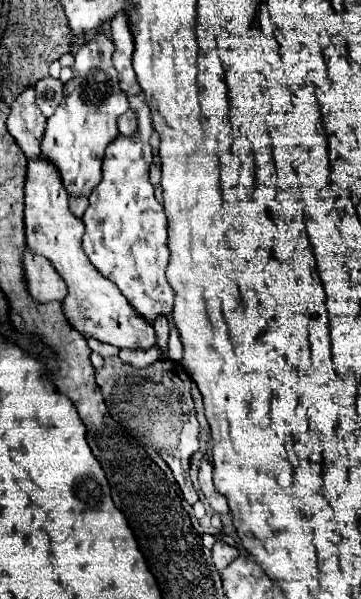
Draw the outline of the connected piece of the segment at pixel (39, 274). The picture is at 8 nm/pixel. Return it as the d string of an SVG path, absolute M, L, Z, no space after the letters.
M25 250L23 266L25 266L27 284L29 284L29 294L37 302L63 300L67 296L67 284L57 274L57 270L53 270L47 258L33 254L33 250Z

